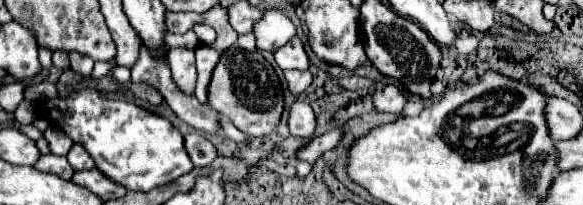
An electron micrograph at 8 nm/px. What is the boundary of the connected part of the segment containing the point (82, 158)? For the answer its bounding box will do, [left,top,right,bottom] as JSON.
[67,143,95,171]

